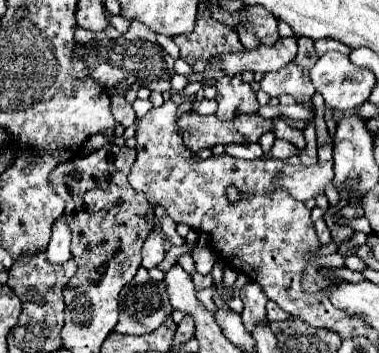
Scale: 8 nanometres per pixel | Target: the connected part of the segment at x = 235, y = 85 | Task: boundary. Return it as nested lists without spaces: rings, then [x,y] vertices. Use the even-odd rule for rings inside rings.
[[[211,61],[207,65],[205,71],[189,75],[191,81],[199,81],[199,79],[213,79],[215,81],[215,89],[217,89],[217,117],[221,117],[221,121],[231,121],[233,117],[245,115],[245,113],[257,113],[259,111],[259,101],[255,97],[253,89],[247,89],[247,83],[241,81],[241,75],[233,75],[229,77],[215,61]]]

